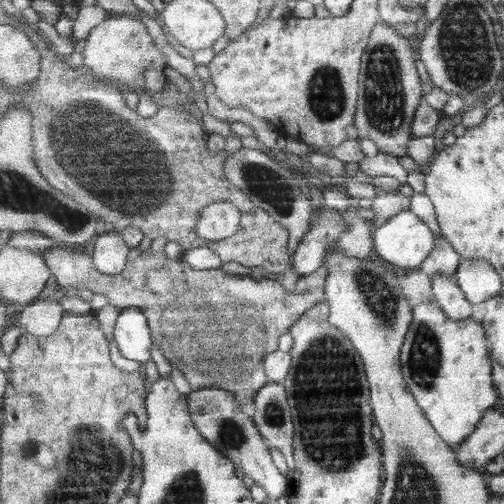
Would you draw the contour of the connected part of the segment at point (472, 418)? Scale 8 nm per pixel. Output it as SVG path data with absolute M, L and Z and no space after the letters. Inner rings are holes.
M434 299L415 305L413 314L413 326L401 350L405 383L441 439L459 446L476 432L484 414L499 402L485 327L471 317L453 320Z

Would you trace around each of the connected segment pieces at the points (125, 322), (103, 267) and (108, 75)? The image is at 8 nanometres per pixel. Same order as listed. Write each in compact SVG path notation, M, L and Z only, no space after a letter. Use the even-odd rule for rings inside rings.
M131 307L121 310L113 334L125 358L141 364L151 361L151 346L155 342L148 318L141 309Z
M107 230L95 242L92 259L99 272L103 274L121 274L127 266L129 245L121 234Z
M109 17L103 24L93 28L84 42L82 69L116 84L123 83L132 88L142 87L146 82L145 71L162 71L168 66L166 56L155 44L147 26L136 17Z

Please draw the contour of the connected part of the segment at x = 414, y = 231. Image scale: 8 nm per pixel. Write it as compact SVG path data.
M409 209L388 218L385 222L375 224L375 253L381 256L385 262L394 264L403 273L419 270L421 264L431 256L436 247L436 238L433 230Z

